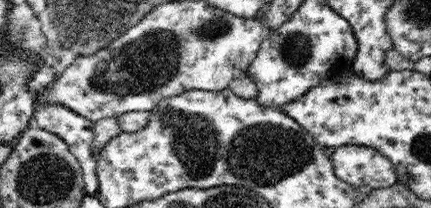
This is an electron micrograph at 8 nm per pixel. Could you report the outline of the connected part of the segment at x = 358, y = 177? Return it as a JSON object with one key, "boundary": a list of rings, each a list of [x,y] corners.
{"boundary":[[[340,146],[329,154],[338,180],[355,189],[365,185],[373,189],[388,188],[398,182],[392,162],[373,147]]]}

